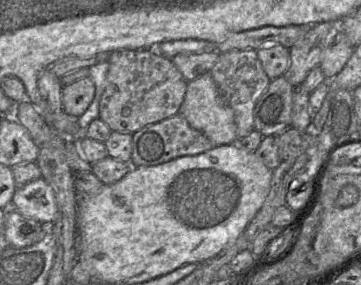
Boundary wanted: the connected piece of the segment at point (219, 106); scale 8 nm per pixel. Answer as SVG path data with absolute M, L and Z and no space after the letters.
M210 73L188 82L179 113L193 129L206 136L214 147L231 145L237 141L234 112L220 95Z

